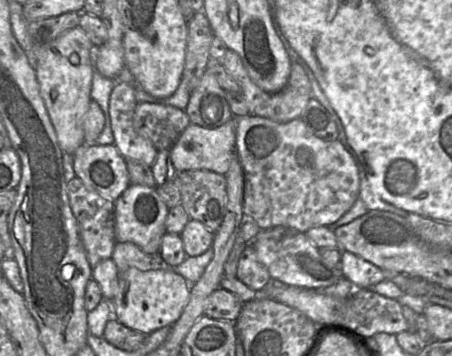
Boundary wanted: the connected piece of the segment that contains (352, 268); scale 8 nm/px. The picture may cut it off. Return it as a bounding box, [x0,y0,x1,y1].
[340,251,387,289]

